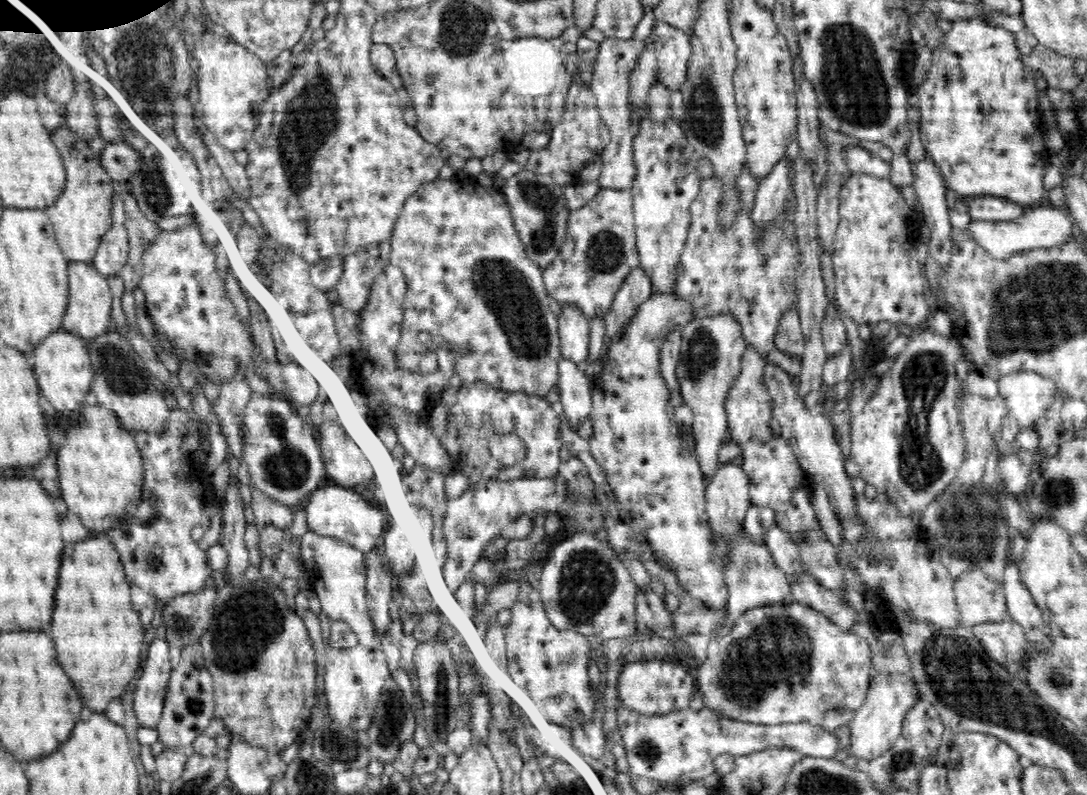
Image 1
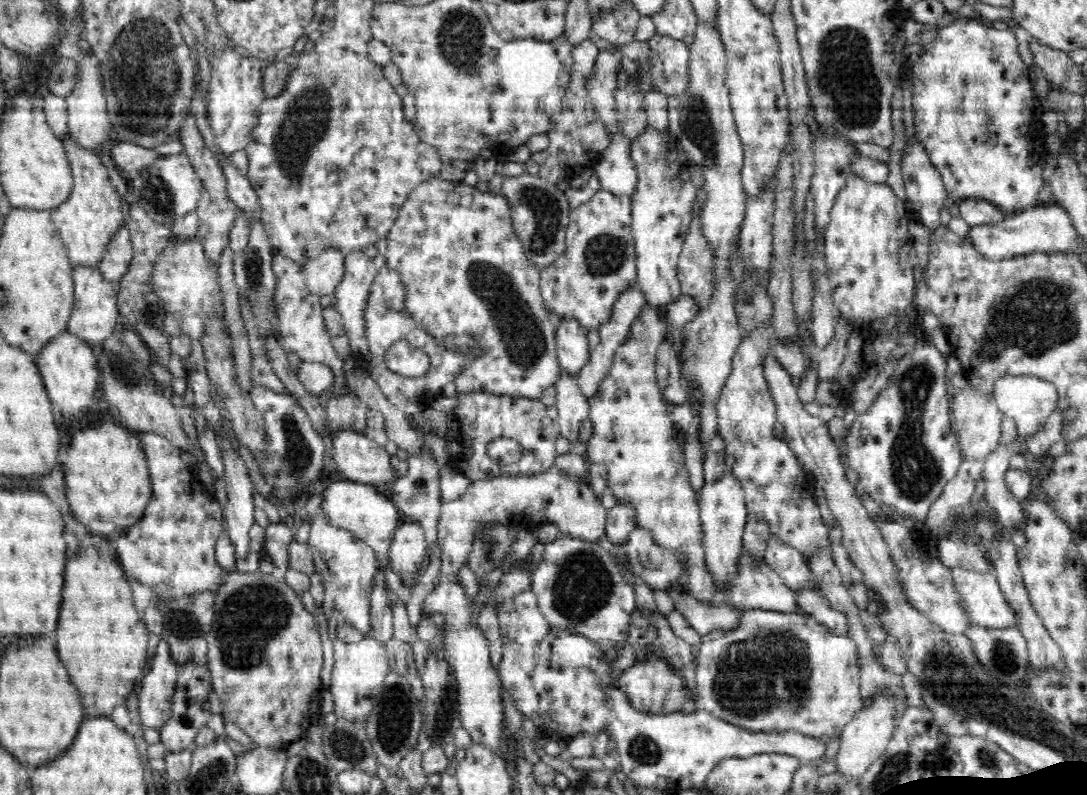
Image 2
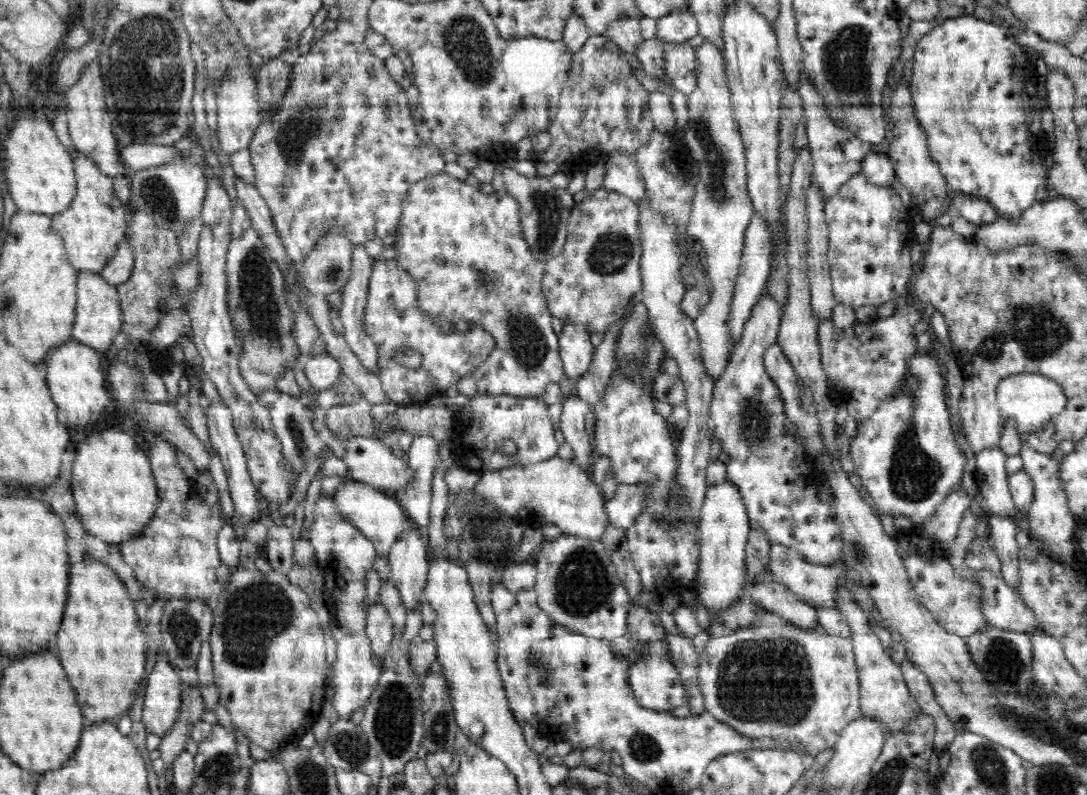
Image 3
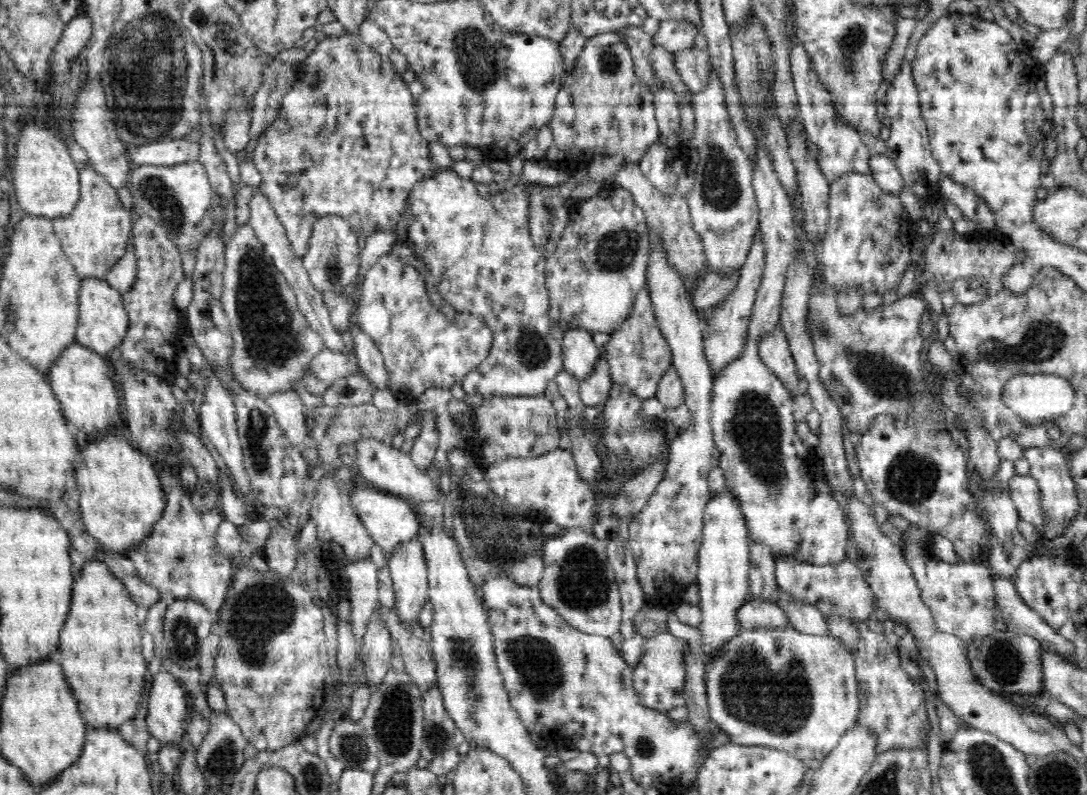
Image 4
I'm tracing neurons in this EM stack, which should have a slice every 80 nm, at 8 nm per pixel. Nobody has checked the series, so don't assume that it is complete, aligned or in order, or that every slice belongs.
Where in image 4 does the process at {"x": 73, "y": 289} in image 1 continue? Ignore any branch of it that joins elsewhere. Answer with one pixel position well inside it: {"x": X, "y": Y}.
{"x": 104, "y": 322}

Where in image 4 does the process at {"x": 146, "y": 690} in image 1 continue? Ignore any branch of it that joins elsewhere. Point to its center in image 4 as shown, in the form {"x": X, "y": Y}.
{"x": 167, "y": 708}

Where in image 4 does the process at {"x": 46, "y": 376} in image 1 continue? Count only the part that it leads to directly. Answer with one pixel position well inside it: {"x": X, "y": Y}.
{"x": 81, "y": 380}

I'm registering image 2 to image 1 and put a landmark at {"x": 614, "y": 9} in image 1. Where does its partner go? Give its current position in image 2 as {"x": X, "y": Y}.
{"x": 608, "y": 14}

